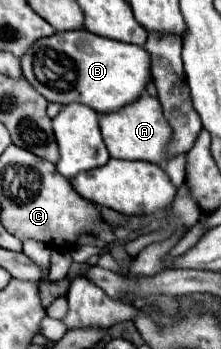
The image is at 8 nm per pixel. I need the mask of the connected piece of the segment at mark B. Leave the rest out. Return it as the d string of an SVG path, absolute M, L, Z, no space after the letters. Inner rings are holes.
M85 29L63 31L43 37L21 59L25 79L47 99L59 105L83 103L97 113L113 113L137 101L151 81L149 53L139 45L129 45L97 37Z

